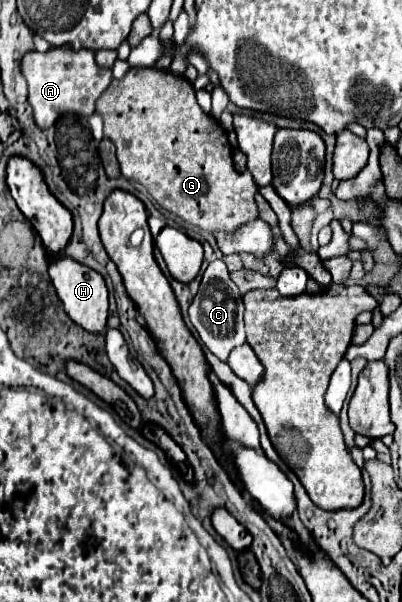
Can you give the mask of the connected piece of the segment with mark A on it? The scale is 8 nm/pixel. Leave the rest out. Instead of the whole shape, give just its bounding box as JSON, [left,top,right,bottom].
[21,45,111,129]

